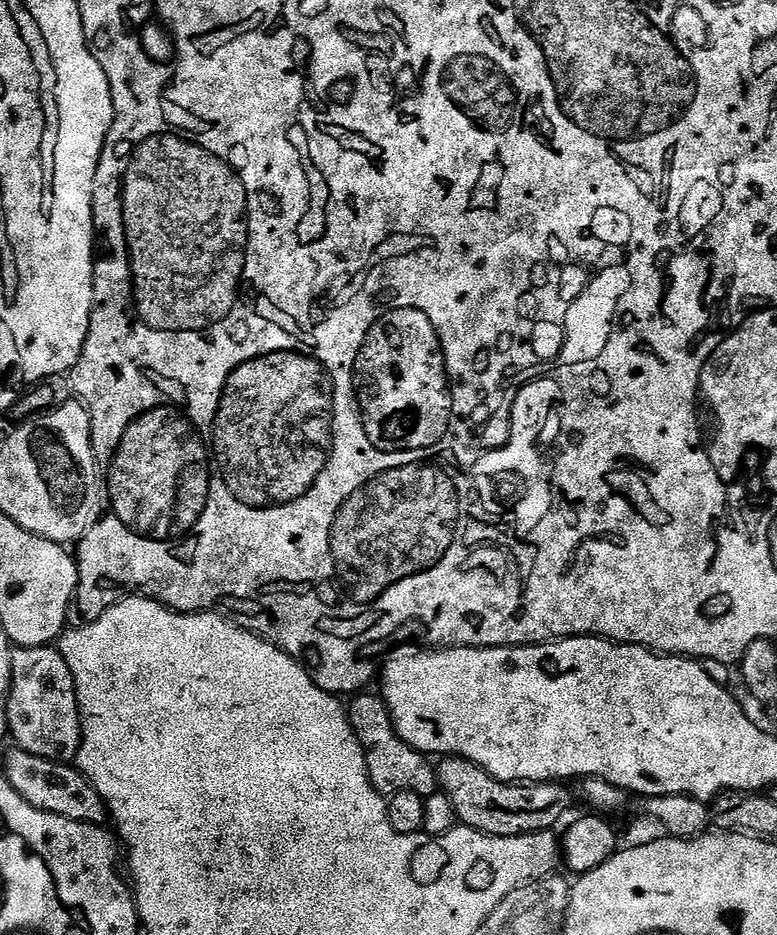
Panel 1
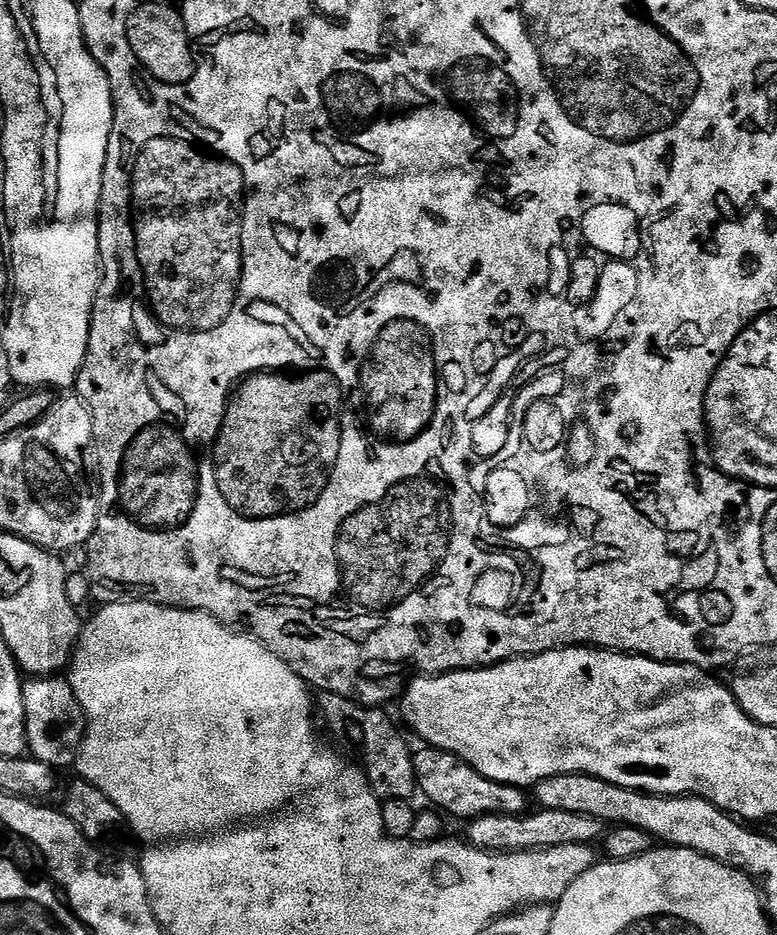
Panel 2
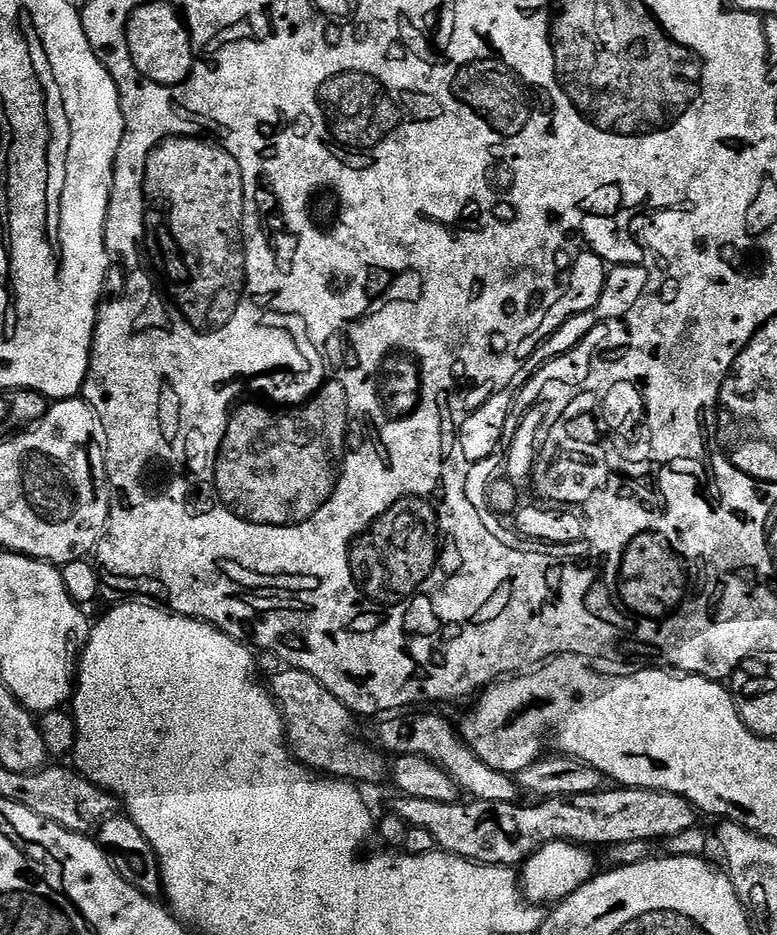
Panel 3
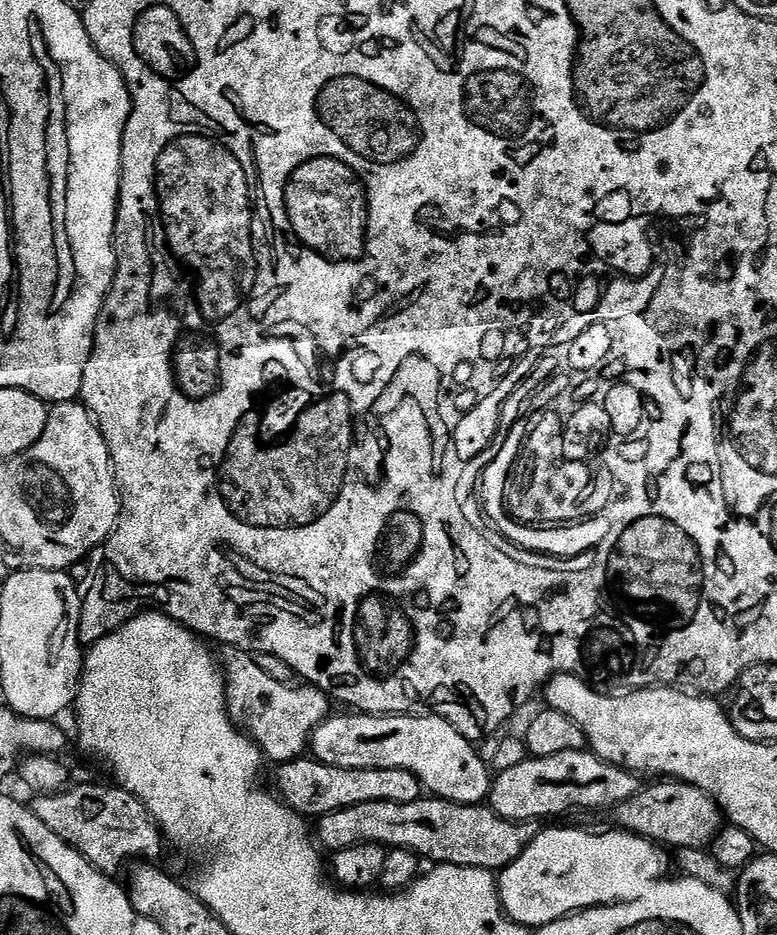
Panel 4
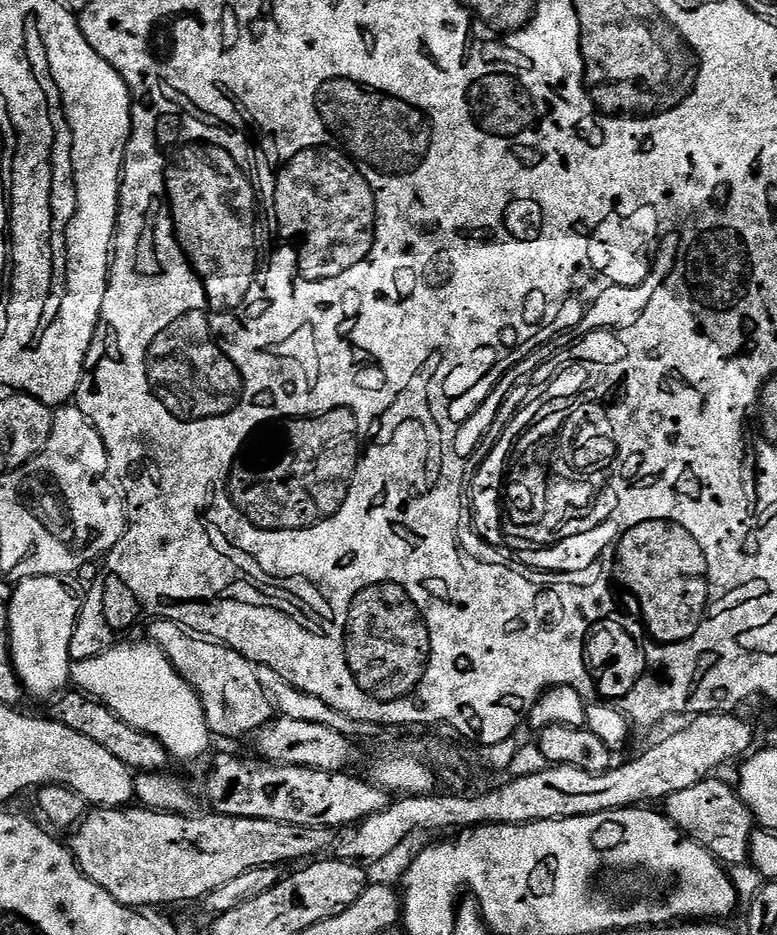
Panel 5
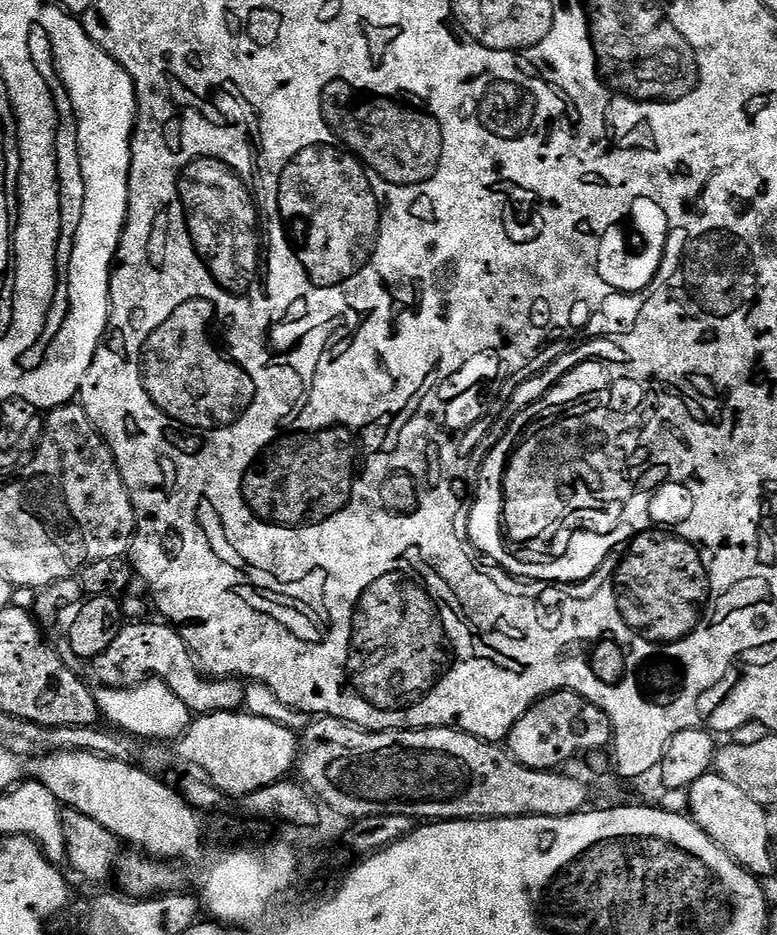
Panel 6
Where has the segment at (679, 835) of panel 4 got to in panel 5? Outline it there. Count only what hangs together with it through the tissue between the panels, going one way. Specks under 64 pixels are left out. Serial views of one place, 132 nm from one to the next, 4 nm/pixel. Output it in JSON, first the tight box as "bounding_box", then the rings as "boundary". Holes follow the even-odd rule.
{"bounding_box":[662,779,752,865],"boundary":[[[714,779],[698,781],[687,790],[670,794],[662,802],[662,811],[679,832],[685,832],[691,840],[701,844],[721,865],[747,864],[752,850],[752,811],[733,785],[731,788],[726,781]]]}

